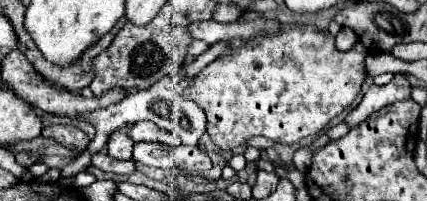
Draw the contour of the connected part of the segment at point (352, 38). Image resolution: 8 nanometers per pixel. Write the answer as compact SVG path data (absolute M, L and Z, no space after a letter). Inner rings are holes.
M341 28L341 32L337 34L337 48L339 50L349 50L355 42L357 42L355 32L351 28Z

